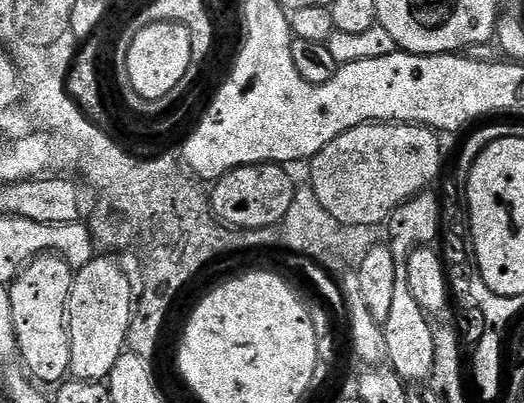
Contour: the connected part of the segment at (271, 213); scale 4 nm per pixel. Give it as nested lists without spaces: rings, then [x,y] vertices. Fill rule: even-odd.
[[[247,165],[232,169],[211,186],[210,208],[218,221],[234,229],[272,229],[279,226],[298,192],[293,174],[282,165]]]

